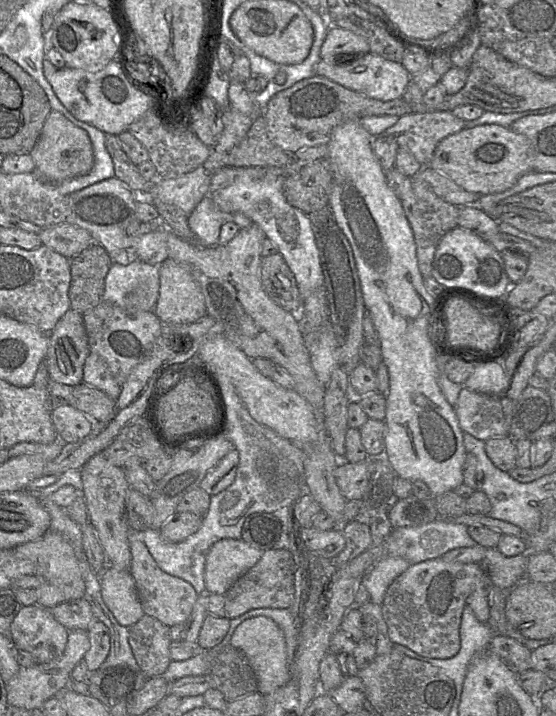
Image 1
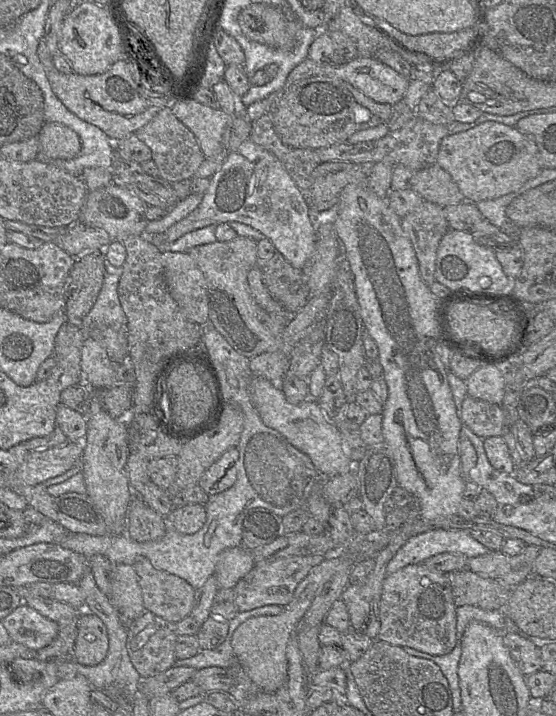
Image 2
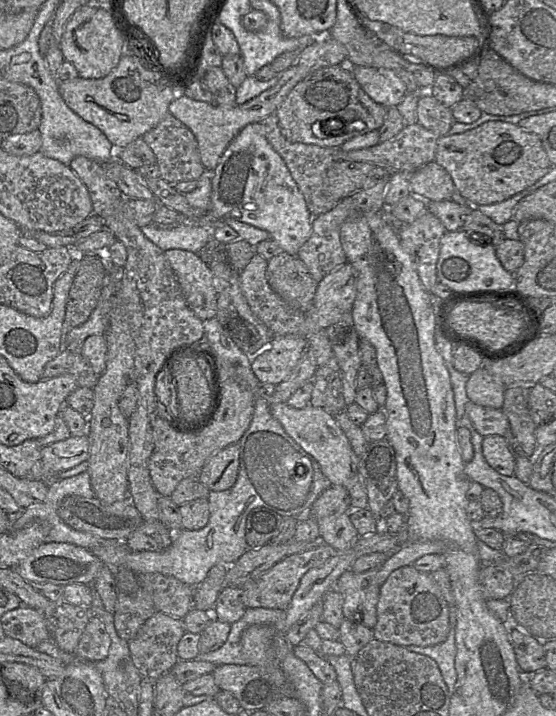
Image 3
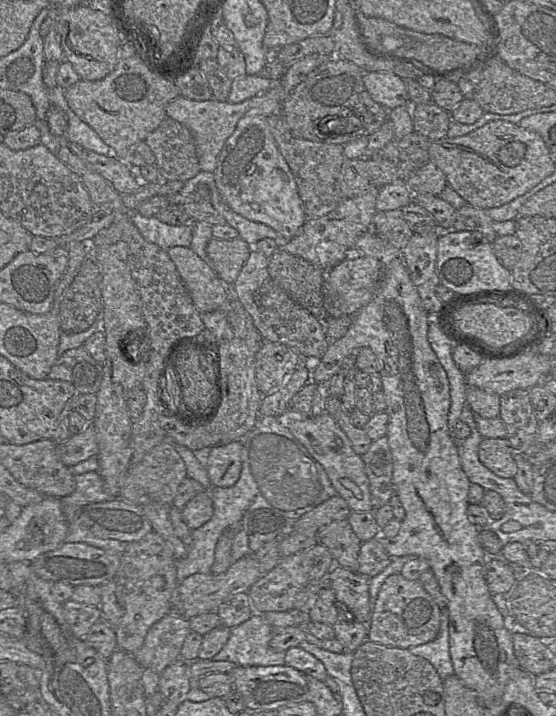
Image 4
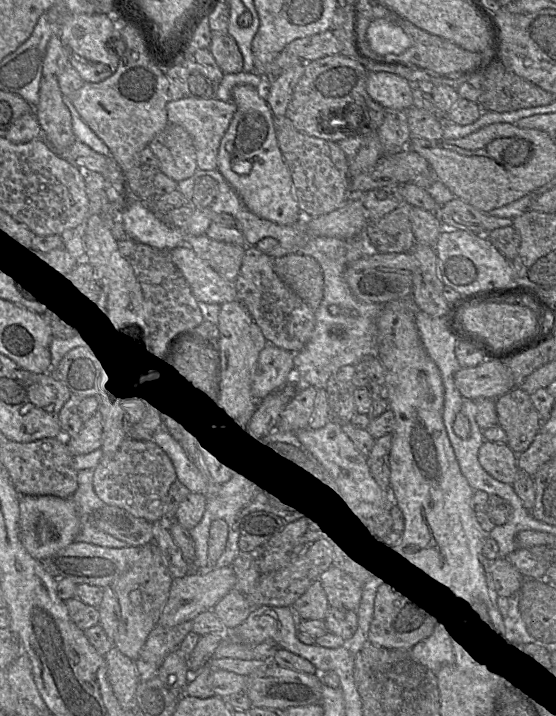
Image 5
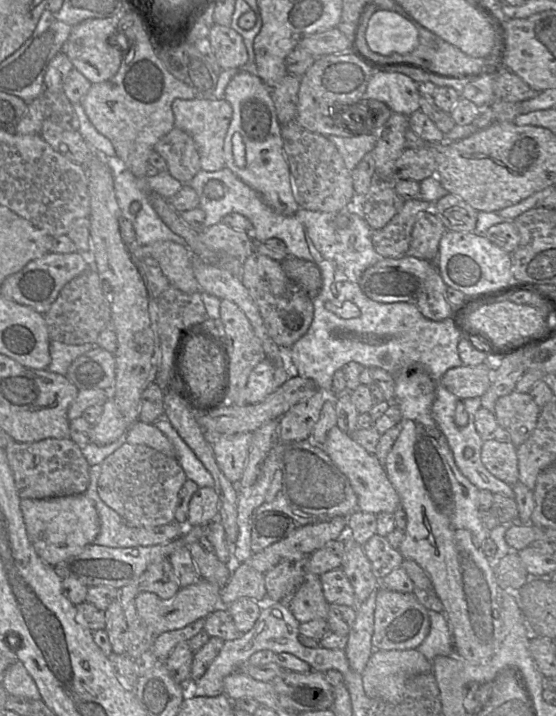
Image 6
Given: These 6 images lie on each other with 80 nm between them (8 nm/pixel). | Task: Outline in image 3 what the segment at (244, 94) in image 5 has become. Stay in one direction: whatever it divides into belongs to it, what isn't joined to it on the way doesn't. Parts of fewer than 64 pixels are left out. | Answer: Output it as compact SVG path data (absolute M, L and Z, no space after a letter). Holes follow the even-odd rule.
M259 123L248 124L236 135L210 174L212 186L210 209L197 220L188 222L215 226L218 223L225 223L224 219L239 220L267 231L281 251L297 256L299 249L311 236L313 216L285 162L262 134Z

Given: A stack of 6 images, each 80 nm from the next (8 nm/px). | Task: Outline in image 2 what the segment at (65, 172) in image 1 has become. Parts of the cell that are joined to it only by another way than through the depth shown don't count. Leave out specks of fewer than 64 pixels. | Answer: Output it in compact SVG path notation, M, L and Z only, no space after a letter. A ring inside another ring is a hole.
M45 122L37 137L44 160L70 159L81 149L78 134L61 123Z

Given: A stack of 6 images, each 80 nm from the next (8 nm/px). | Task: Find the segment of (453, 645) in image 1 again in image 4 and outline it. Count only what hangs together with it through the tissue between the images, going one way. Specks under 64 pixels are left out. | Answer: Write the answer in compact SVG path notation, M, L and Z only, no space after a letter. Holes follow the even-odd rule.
M400 573L382 584L372 611L368 640L384 646L408 649L433 641L440 628L440 607L418 580L408 580Z

